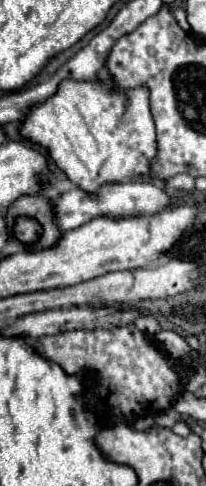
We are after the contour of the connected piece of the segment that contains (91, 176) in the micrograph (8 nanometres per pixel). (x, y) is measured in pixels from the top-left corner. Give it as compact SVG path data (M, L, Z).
M64 80L58 92L42 104L32 106L22 124L22 136L46 148L52 160L66 176L82 190L98 190L106 182L122 182L126 178L138 180L146 174L146 162L154 158L154 120L150 118L150 100L146 90L126 90L126 94L114 94L100 82L74 82Z

